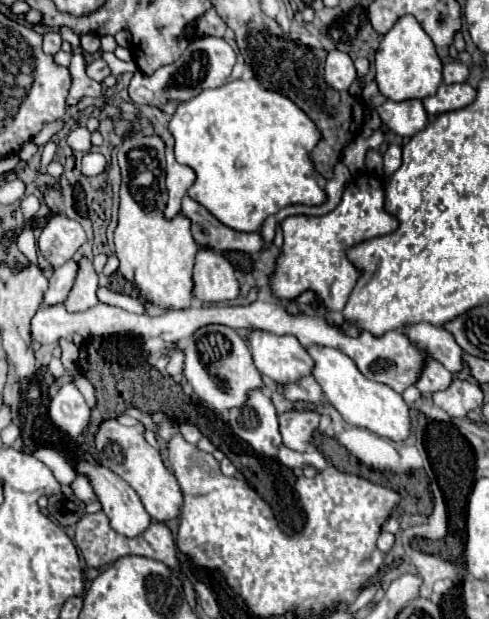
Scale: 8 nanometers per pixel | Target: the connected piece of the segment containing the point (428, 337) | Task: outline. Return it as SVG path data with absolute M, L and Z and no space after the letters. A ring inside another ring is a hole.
M418 323L416 327L406 327L402 331L406 335L412 335L412 339L420 339L420 343L428 343L428 347L432 347L432 355L436 355L436 361L440 361L448 371L458 373L464 369L464 351L450 331L432 327L430 323Z

